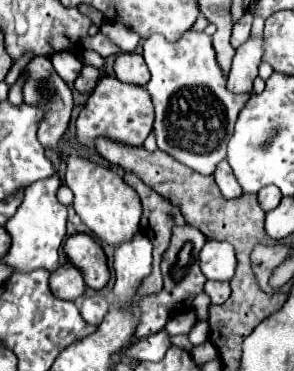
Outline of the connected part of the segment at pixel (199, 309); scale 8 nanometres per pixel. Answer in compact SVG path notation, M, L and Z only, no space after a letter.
M200 293L196 299L194 299L194 313L198 317L198 321L208 321L208 307L210 307L210 299L206 297L206 293Z

